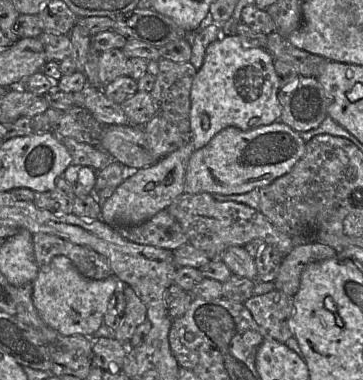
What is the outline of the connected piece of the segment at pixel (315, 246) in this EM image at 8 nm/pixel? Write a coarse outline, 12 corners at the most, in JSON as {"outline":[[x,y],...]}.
{"outline":[[319,242],[294,246],[283,259],[275,289],[293,298],[304,268],[334,257]]}

